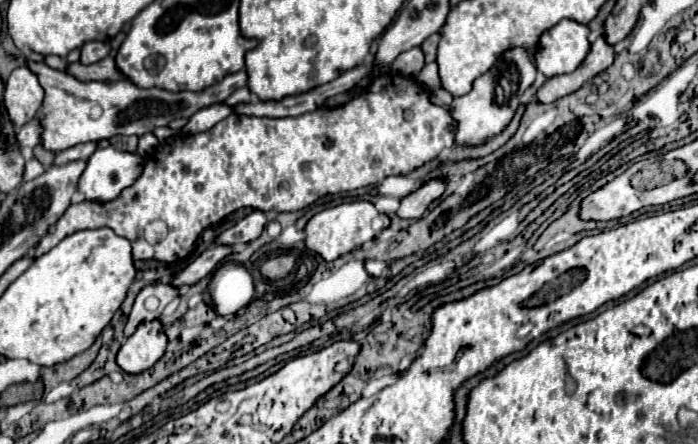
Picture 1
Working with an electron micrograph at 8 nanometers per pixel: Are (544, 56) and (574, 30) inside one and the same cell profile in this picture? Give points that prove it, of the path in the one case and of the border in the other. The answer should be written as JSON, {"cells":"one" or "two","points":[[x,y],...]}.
{"cells":"one","points":[[557,39]]}

